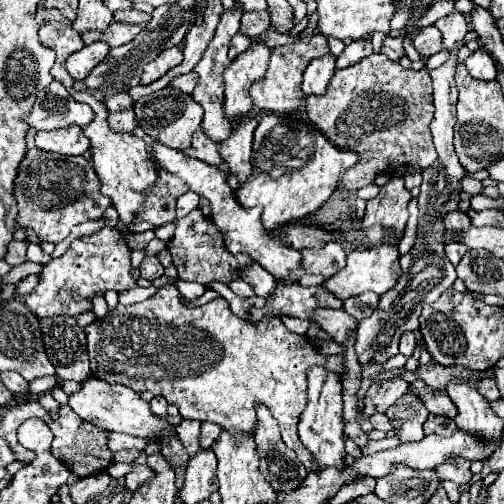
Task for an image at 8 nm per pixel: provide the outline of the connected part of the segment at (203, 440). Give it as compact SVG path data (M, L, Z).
M202 423L202 433L200 433L200 447L208 449L220 435L222 427L216 423Z

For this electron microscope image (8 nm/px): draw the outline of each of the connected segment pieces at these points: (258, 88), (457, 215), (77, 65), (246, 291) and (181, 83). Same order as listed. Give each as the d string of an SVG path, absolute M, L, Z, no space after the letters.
M312 35L310 41L298 41L294 45L274 47L272 57L270 57L270 65L268 65L264 77L260 81L252 83L250 97L254 101L254 107L258 107L264 113L278 113L278 115L284 115L284 113L290 113L290 111L298 109L300 101L304 99L304 93L300 89L302 73L312 59L322 57L326 53L330 53L330 49L328 49L328 43L322 35Z
M450 211L444 215L444 227L448 231L466 231L470 227L470 217L466 211Z
M96 41L92 45L86 45L84 49L80 49L78 53L72 53L72 57L68 57L66 69L76 81L82 81L84 77L88 77L88 73L92 73L92 69L100 61L104 61L108 51L110 51L110 47L104 45L104 41Z
M242 279L230 281L228 287L230 287L236 295L240 295L240 297L250 297L250 295L252 295L252 287L250 287L246 281L242 281Z
M190 71L190 73L186 73L186 75L176 77L176 79L172 81L172 85L170 85L170 87L180 89L180 91L184 91L184 93L192 93L192 89L196 87L196 73L194 73L194 71Z

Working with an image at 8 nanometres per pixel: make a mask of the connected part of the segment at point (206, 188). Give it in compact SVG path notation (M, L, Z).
M154 141L152 143L152 151L156 153L156 161L162 169L178 175L182 181L188 183L188 187L192 191L196 191L198 195L206 197L210 201L210 209L212 209L212 221L216 223L218 231L222 233L224 237L224 245L226 249L232 253L232 255L238 255L238 253L244 253L248 255L252 261L260 263L268 273L272 273L274 277L288 277L290 271L296 271L300 269L302 265L302 257L300 257L300 251L296 249L290 249L286 245L282 245L280 241L272 239L270 231L266 231L262 227L261 213L263 207L261 205L244 208L230 193L230 187L226 183L228 179L228 173L222 173L218 171L216 167L212 165L206 165L204 161L198 161L198 159L192 159L188 155L184 155L182 151L176 151L172 147L164 147L162 143Z

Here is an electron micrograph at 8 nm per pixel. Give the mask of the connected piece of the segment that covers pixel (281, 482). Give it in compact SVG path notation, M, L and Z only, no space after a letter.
M258 405L258 423L254 437L256 451L260 455L260 471L266 475L266 481L274 489L282 489L284 493L296 489L308 475L308 471L298 461L296 453L284 445L278 421L270 415L266 405Z

